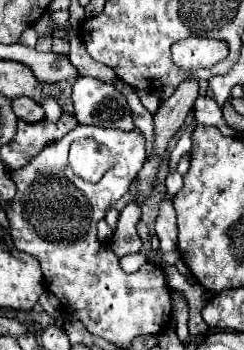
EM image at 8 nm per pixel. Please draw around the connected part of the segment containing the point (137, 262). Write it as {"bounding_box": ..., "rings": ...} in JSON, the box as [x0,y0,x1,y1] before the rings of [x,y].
{"bounding_box":[119,253,147,273],"rings":[[[143,253],[125,255],[119,263],[121,263],[121,269],[125,269],[127,273],[133,273],[133,271],[137,271],[143,263],[147,263],[147,255],[143,255]]]}

